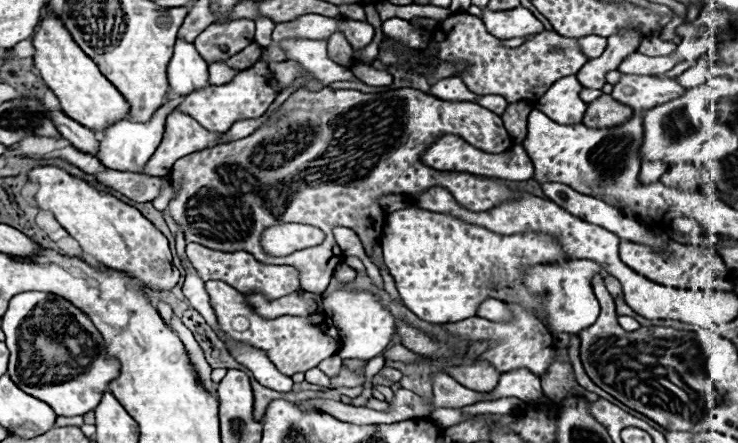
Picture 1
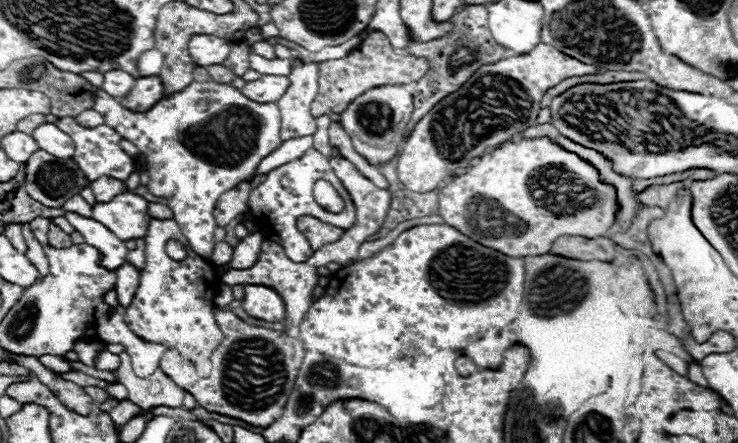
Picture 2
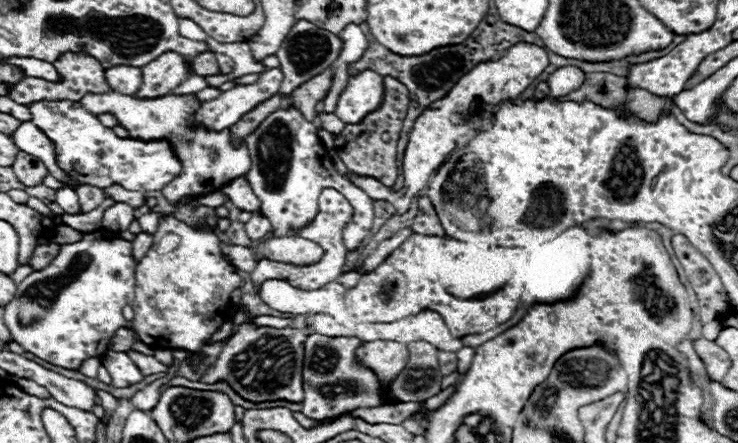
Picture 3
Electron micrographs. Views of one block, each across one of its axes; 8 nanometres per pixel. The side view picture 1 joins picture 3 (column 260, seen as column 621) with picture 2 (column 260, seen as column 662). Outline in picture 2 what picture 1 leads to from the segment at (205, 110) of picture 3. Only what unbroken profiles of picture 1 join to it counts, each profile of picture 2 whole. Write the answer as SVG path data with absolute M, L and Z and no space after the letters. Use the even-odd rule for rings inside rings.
M266 74L254 82L248 82L242 88L242 94L248 94L248 98L252 98L254 102L278 102L278 98L284 96L288 86L290 80L286 76Z

